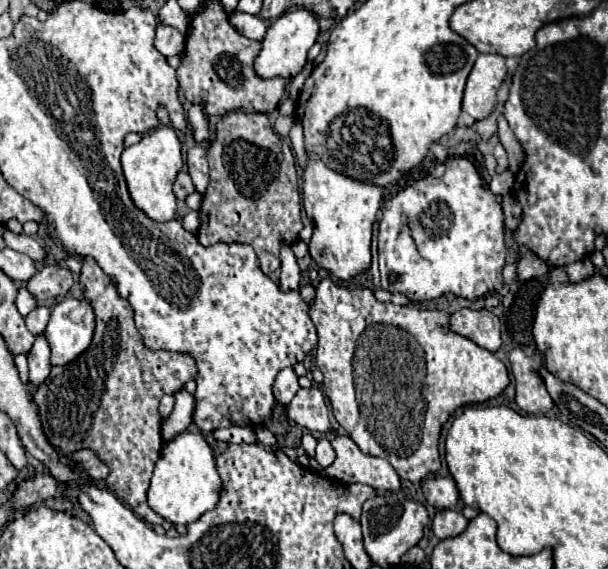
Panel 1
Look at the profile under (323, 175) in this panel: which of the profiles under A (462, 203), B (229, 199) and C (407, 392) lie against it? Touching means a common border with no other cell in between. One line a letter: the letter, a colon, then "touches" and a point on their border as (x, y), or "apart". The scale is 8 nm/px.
A: touches (381, 209)
B: touches (300, 191)
C: touches (336, 279)

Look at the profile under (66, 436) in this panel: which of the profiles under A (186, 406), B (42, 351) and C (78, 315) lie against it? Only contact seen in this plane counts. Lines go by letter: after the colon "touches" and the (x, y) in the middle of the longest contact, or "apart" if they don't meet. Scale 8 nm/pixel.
A: touches (160, 430)
B: touches (47, 376)
C: touches (92, 336)

